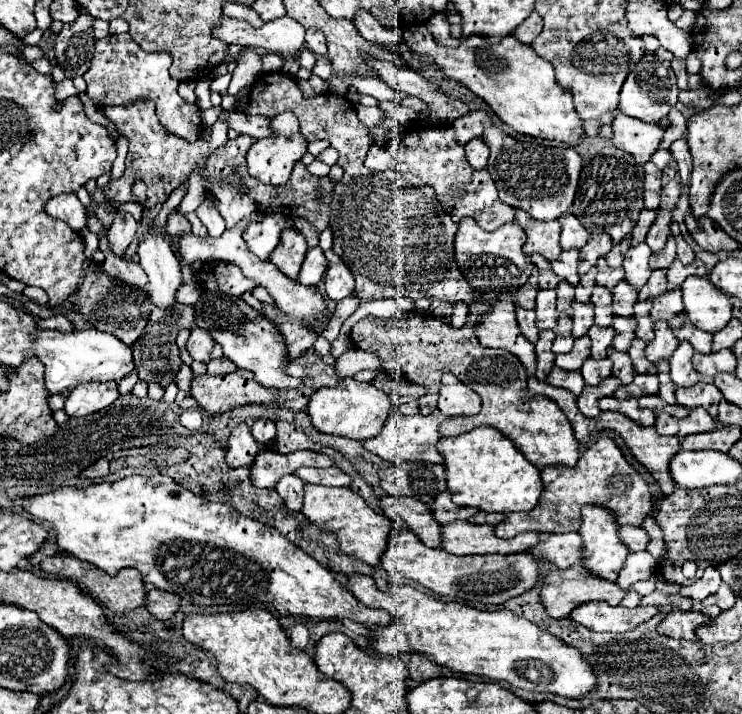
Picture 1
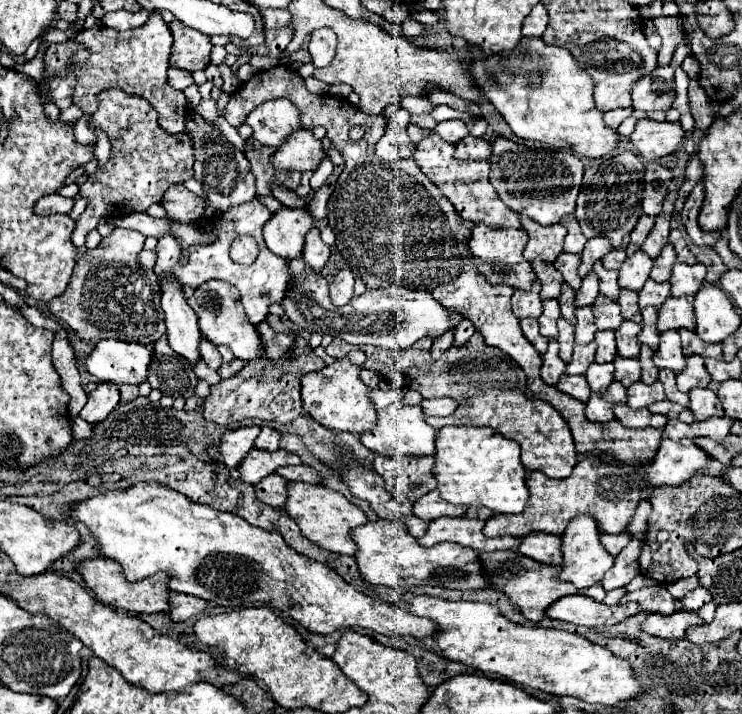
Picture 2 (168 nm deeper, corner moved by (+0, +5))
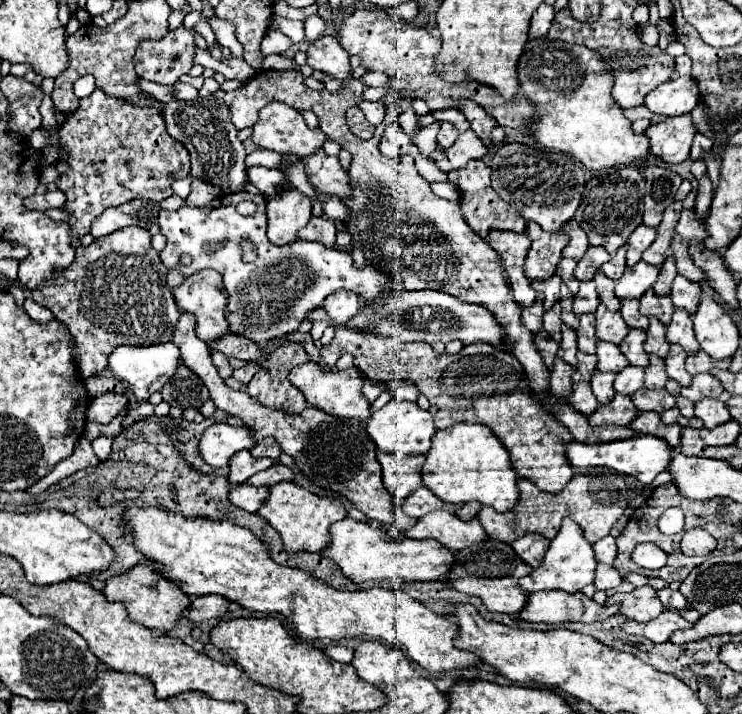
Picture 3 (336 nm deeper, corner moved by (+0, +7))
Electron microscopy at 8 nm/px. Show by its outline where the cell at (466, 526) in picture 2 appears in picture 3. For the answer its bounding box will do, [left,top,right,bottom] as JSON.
[404,511,486,551]

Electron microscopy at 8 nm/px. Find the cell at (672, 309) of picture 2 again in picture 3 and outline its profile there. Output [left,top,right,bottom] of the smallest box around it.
[666,309,700,355]

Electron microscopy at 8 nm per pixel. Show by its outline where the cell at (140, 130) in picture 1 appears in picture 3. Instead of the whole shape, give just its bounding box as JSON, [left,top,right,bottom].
[56,89,190,239]

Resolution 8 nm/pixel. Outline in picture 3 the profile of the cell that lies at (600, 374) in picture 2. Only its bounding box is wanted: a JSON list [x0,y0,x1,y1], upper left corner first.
[592,371,616,405]

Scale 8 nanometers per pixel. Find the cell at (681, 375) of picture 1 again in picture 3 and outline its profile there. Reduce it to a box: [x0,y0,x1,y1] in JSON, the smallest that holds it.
[682,375,724,403]

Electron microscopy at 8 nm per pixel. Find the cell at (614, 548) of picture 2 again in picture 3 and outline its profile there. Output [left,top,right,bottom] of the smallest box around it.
[592,535,616,565]

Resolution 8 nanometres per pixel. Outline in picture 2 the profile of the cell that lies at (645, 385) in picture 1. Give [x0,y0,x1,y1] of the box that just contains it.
[626,381,664,409]

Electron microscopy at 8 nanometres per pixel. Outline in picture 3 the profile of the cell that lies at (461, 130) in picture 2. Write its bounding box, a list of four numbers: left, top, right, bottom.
[436,123,458,149]

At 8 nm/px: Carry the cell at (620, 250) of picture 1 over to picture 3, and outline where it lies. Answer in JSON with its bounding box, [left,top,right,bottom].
[600,245,626,279]

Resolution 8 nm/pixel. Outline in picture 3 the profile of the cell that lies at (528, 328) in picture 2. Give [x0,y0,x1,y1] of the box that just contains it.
[534,335,558,371]

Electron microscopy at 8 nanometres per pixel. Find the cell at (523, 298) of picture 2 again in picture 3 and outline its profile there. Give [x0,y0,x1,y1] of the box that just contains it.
[522,303,544,335]

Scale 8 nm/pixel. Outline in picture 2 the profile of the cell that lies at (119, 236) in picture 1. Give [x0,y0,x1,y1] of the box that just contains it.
[48,227,166,345]

